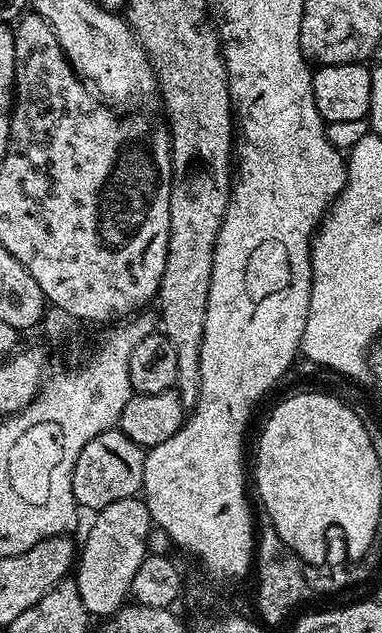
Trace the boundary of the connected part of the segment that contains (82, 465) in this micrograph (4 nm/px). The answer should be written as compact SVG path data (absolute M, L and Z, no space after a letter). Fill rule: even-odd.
M112 428L93 436L93 440L89 440L89 444L85 444L85 448L81 448L81 456L77 456L77 464L73 468L71 487L73 488L76 507L82 508L84 511L87 509L91 510L90 512L98 512L105 509L109 504L113 504L113 500L136 497L143 489L144 457L144 447L138 446L133 440L129 440L129 436L125 436L123 431L118 428Z

